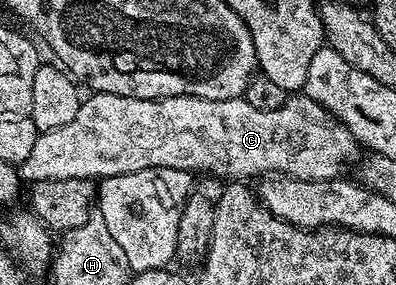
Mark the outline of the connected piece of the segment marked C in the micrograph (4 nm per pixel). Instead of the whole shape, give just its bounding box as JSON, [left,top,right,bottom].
[19,93,359,183]

